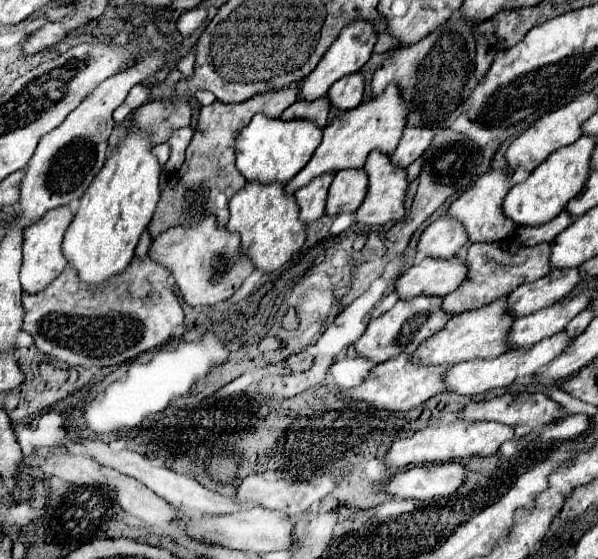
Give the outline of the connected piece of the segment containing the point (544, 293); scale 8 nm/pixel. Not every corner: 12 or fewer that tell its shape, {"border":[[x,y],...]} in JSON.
{"border":[[577,269],[549,273],[519,285],[507,309],[515,319],[565,297],[581,277]]}

